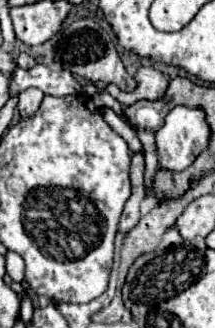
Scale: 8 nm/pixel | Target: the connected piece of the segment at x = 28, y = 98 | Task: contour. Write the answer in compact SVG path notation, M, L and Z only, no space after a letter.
M35 87L21 91L21 95L19 95L19 115L21 115L21 119L35 115L35 111L41 105L41 99L43 99L43 91L39 91Z

